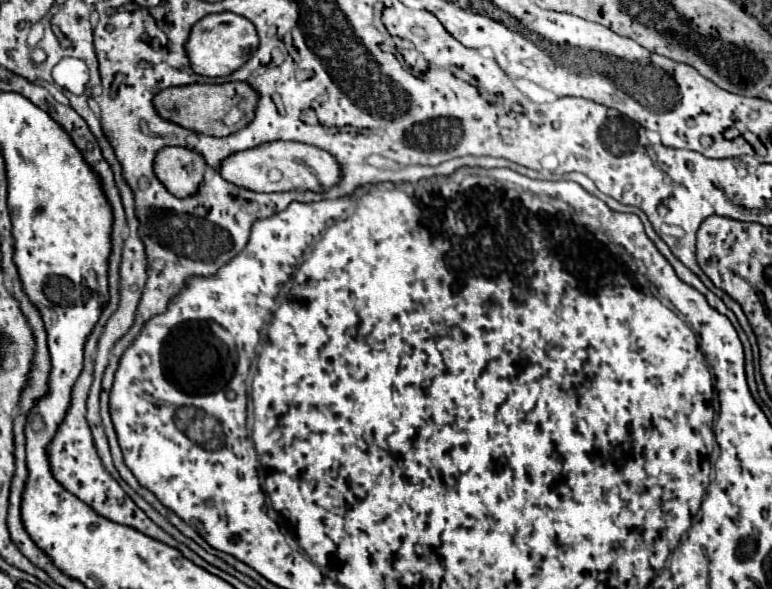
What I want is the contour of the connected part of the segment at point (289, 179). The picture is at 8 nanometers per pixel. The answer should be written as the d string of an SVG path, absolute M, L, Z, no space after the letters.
M266 142L254 150L244 150L232 154L222 162L222 178L228 182L254 190L254 192L290 192L290 190L312 190L326 192L328 188L340 184L342 172L338 160L316 146L302 142Z

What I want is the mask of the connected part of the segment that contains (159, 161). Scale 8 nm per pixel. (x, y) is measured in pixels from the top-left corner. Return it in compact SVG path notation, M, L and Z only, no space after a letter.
M166 146L154 160L156 176L176 198L198 194L206 170L208 164L202 154L182 146Z

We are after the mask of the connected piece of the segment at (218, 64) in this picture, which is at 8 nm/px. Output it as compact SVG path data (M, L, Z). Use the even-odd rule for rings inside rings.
M222 12L222 14L208 14L200 22L194 24L194 30L188 38L186 50L192 64L192 70L202 76L230 76L240 66L248 62L248 58L258 50L260 38L256 26L238 14Z

